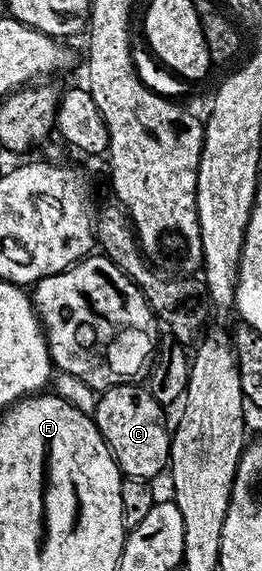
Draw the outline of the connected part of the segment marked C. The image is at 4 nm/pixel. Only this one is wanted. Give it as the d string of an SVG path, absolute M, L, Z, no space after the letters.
M127 382L101 389L98 405L92 413L94 425L100 430L104 442L110 447L114 461L127 476L139 476L153 481L167 471L170 462L171 429L166 428L167 409L152 398L145 383Z

